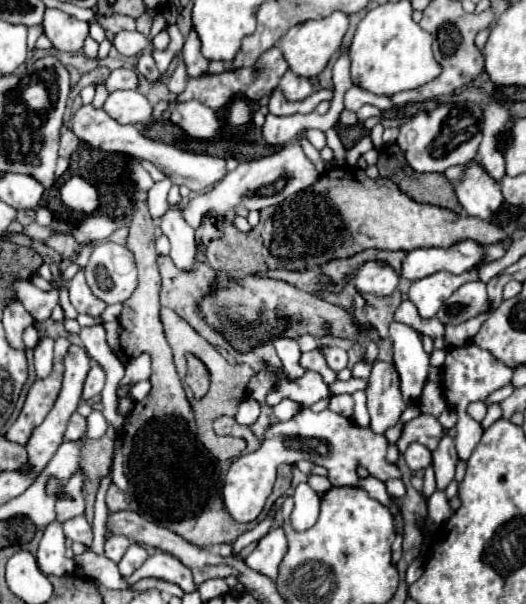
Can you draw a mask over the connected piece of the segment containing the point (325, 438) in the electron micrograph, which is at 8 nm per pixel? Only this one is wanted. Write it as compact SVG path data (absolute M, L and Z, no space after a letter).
M302 406L294 418L288 422L276 422L268 428L266 438L260 448L252 454L242 454L232 462L226 482L224 482L224 504L236 522L252 522L264 510L268 494L260 494L260 480L274 480L276 468L280 464L294 464L298 460L308 460L328 470L332 486L358 486L356 468L364 466L374 478L390 480L400 478L400 470L386 462L388 442L384 436L376 436L370 428L360 428L352 420L332 412L312 412Z

